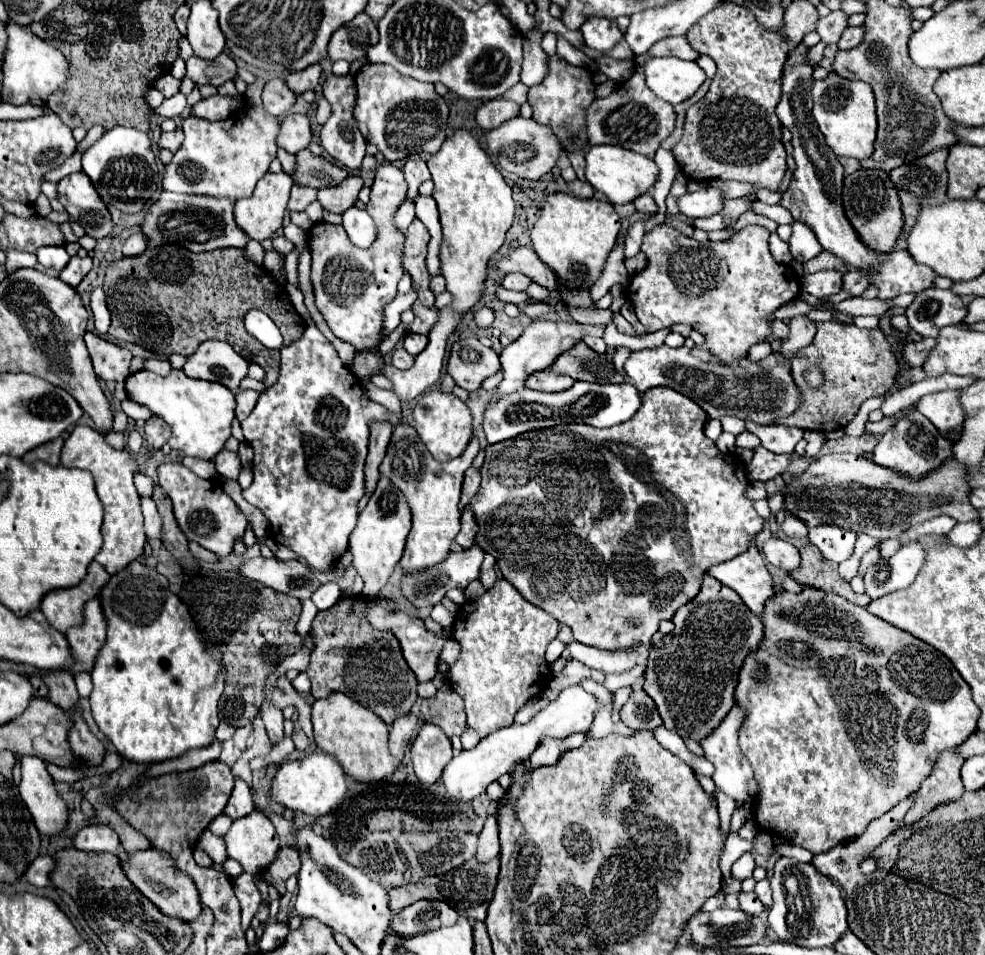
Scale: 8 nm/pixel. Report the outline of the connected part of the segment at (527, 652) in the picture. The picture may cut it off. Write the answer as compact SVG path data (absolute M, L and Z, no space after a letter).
M498 579L492 589L488 589L480 599L468 601L458 609L454 621L454 639L462 645L462 653L456 665L448 671L448 681L452 689L464 697L468 727L478 731L480 737L498 731L500 727L508 727L514 723L516 711L538 695L538 689L546 685L550 679L540 679L544 671L548 671L548 663L544 661L544 651L552 639L556 639L560 623L552 619L540 607L532 607L506 579Z

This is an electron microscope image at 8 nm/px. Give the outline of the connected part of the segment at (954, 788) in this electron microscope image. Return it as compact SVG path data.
M954 749L944 751L938 761L934 763L934 769L930 777L922 783L918 791L916 805L906 813L906 819L902 821L904 825L914 825L918 819L924 817L924 813L930 813L934 807L942 803L952 803L962 797L964 787L960 783L960 767L964 759L956 757Z

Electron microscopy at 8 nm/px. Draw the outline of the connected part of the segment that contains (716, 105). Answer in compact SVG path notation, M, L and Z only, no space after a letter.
M792 1L786 9L786 27L778 35L762 31L746 7L726 3L712 15L704 15L688 31L692 47L712 57L718 71L706 97L688 109L682 141L674 147L674 157L684 175L696 181L734 179L778 189L786 171L786 149L780 141L782 125L774 113L782 91L782 69L792 45L814 31L818 19L820 15L810 1Z

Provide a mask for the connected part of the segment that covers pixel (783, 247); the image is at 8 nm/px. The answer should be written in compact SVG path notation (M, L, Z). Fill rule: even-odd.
M776 233L770 235L770 253L772 253L772 257L774 257L778 263L788 265L788 263L792 261L792 255L790 255L790 251L788 251L788 245L786 245Z

